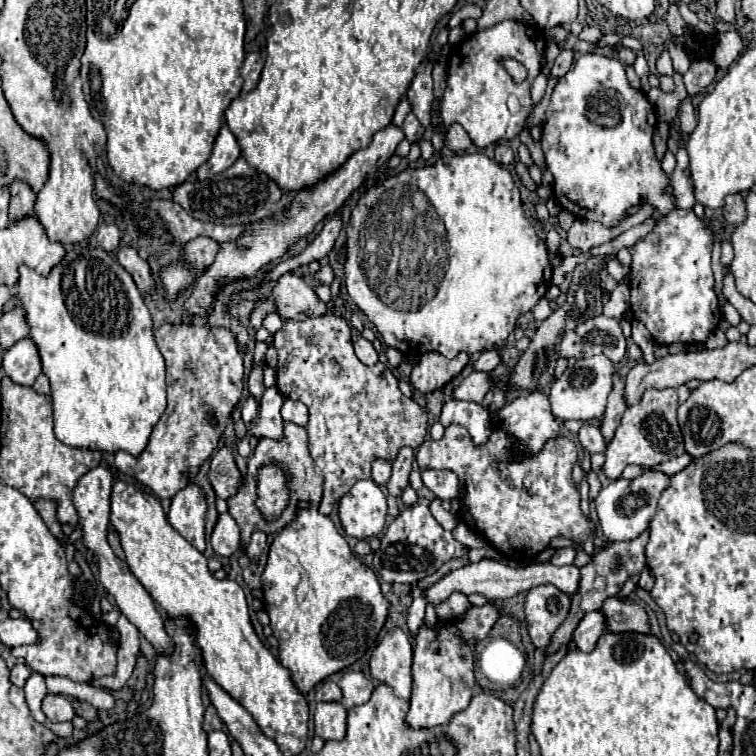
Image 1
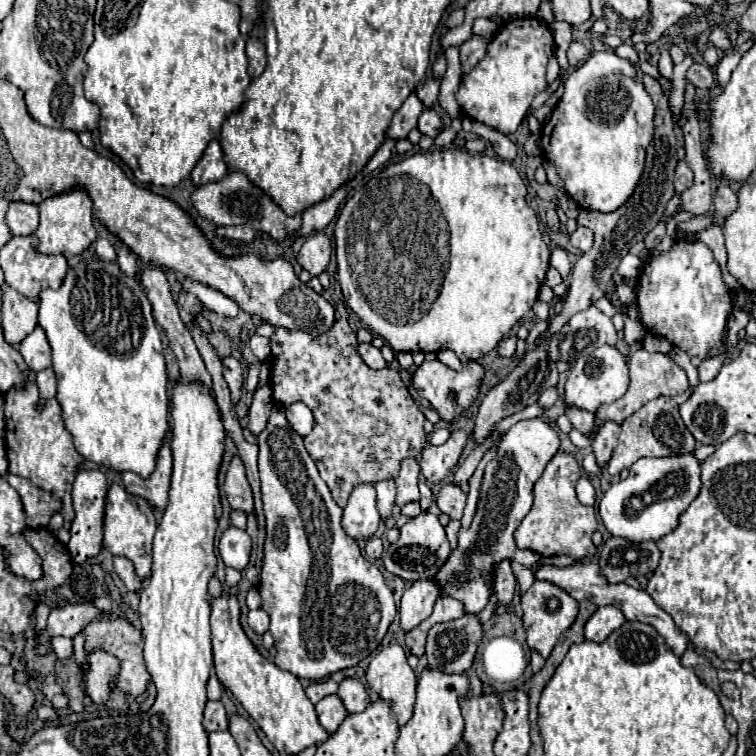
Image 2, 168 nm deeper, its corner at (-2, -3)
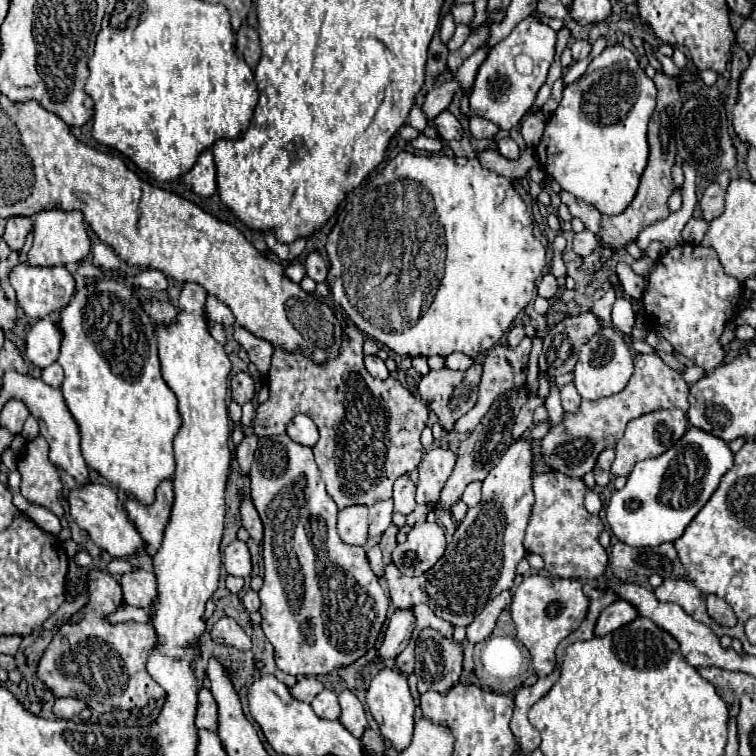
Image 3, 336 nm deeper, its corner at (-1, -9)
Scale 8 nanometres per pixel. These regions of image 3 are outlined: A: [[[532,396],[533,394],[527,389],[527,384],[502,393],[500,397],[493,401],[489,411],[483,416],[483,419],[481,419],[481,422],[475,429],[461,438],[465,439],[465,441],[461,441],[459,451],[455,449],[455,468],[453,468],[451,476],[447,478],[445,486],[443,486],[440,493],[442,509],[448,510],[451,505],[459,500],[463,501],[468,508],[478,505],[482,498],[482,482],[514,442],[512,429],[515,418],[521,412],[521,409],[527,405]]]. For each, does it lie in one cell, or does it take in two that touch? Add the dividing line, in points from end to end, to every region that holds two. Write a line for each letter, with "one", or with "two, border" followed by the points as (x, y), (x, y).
A: two, border (481, 482), (473, 480), (464, 489), (460, 499)

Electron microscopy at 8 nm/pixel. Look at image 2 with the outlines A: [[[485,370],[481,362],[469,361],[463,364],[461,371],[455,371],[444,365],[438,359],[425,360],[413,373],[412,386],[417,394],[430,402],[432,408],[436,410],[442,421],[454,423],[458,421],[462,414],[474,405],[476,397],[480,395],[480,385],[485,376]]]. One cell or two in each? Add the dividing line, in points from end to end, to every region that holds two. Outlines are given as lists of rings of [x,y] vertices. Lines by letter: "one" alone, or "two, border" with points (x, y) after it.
A: one

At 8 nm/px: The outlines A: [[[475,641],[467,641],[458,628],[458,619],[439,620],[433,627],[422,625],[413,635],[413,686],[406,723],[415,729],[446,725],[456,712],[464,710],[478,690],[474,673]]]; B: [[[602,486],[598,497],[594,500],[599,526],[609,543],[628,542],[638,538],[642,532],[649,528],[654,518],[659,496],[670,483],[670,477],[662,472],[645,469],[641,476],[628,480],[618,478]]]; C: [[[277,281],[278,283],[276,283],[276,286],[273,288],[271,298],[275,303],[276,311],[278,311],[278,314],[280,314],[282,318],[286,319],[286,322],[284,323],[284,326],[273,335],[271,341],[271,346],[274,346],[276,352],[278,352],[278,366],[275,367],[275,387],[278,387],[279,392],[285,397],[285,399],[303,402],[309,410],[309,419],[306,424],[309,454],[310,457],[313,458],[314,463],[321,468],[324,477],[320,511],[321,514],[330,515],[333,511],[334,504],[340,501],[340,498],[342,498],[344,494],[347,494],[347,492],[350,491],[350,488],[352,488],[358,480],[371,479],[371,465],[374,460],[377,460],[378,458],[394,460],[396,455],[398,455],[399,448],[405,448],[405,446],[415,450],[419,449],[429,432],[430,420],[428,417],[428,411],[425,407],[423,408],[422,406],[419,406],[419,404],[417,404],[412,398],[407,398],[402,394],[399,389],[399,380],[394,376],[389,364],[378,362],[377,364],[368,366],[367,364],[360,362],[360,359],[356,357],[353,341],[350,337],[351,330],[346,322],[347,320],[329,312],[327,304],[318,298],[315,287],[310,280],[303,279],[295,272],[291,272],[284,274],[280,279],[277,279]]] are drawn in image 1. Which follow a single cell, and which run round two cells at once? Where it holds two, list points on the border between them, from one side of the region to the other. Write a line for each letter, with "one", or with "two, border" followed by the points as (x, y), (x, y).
A: one
B: one
C: two, border (329, 312), (300, 320), (286, 319)

